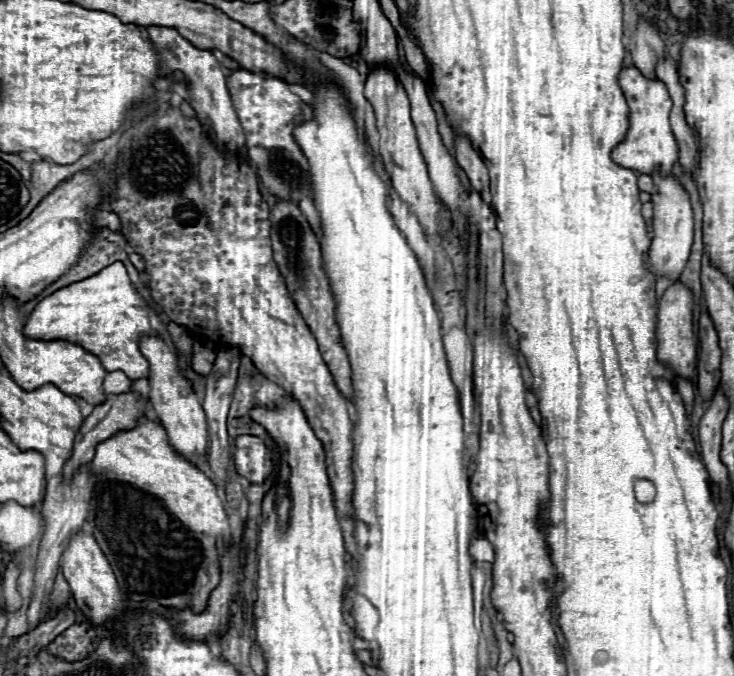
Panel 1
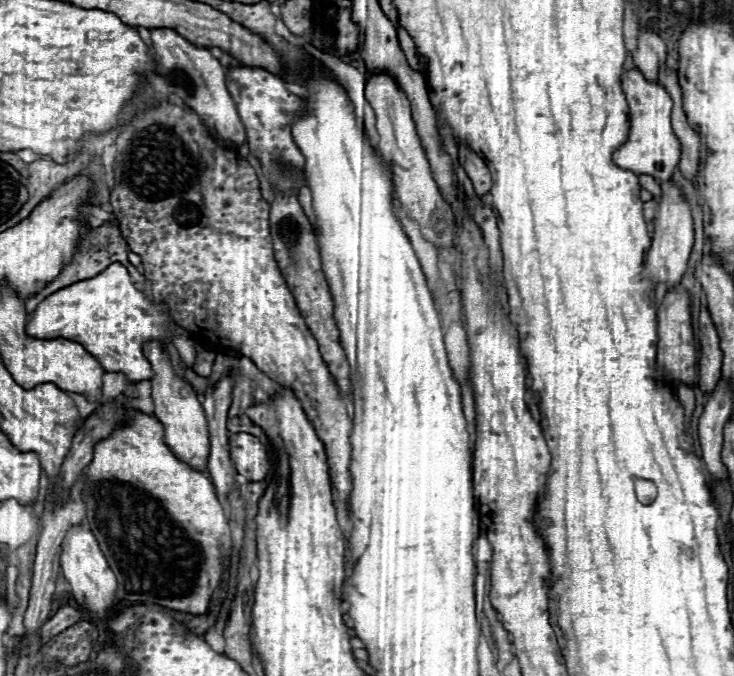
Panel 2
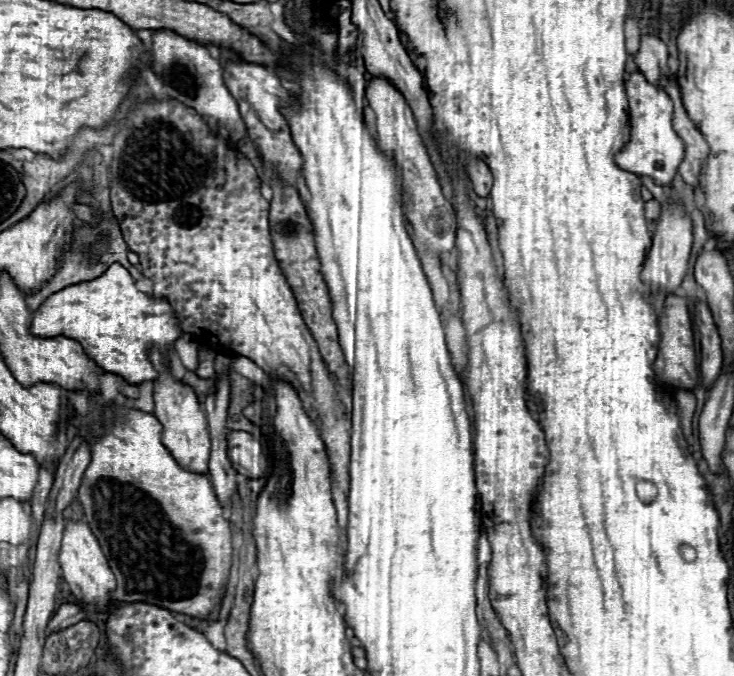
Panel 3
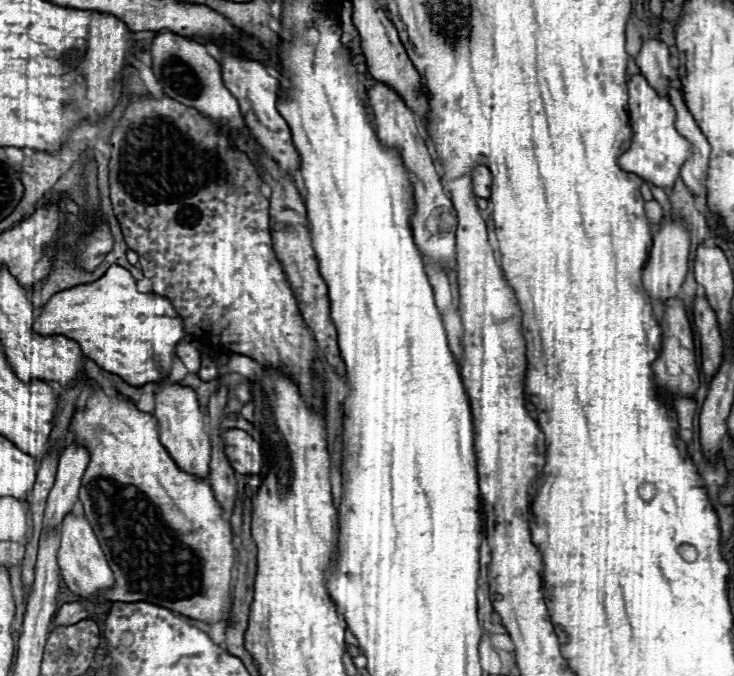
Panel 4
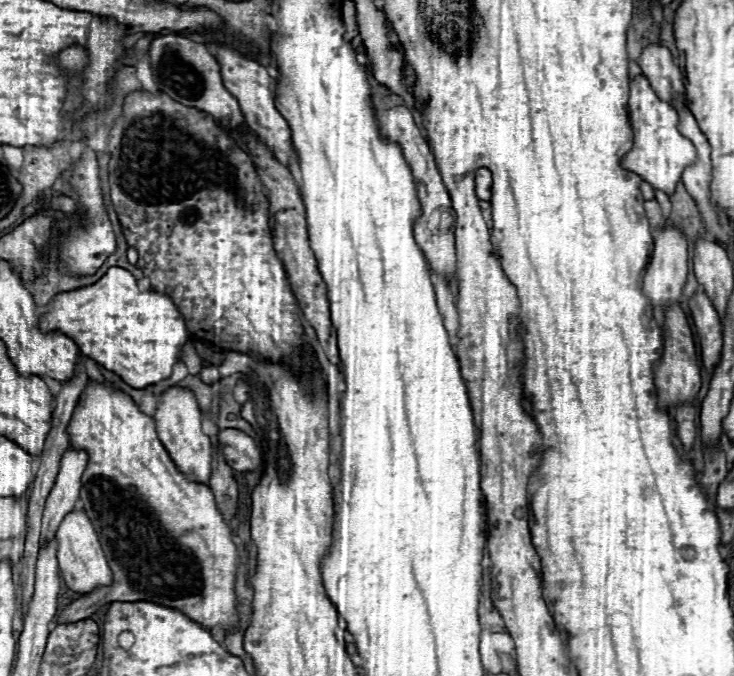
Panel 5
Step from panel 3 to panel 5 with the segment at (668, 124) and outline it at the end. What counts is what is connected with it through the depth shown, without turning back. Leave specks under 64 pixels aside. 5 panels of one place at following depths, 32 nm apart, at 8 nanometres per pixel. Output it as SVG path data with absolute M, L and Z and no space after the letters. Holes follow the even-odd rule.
M638 76L630 82L630 122L634 130L634 148L624 156L624 168L636 172L656 190L666 192L668 196L674 194L676 184L682 178L682 172L696 162L696 150L688 138L684 138L678 130L678 112L668 104L662 102L656 92L652 90L650 82L644 76Z

